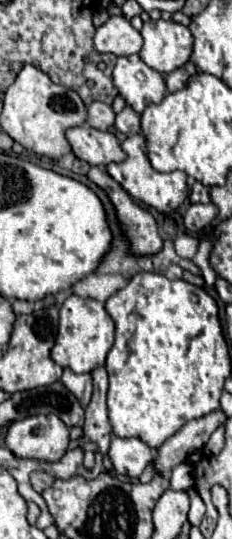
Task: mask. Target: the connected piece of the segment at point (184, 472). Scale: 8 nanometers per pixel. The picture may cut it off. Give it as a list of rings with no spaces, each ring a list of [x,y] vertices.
[[[182,463],[172,469],[170,473],[170,489],[172,491],[186,491],[192,487],[192,467],[188,463]]]

